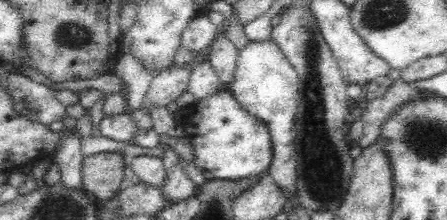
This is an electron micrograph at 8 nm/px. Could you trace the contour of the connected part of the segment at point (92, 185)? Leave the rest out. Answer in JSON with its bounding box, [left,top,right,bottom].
[81,151,124,203]

